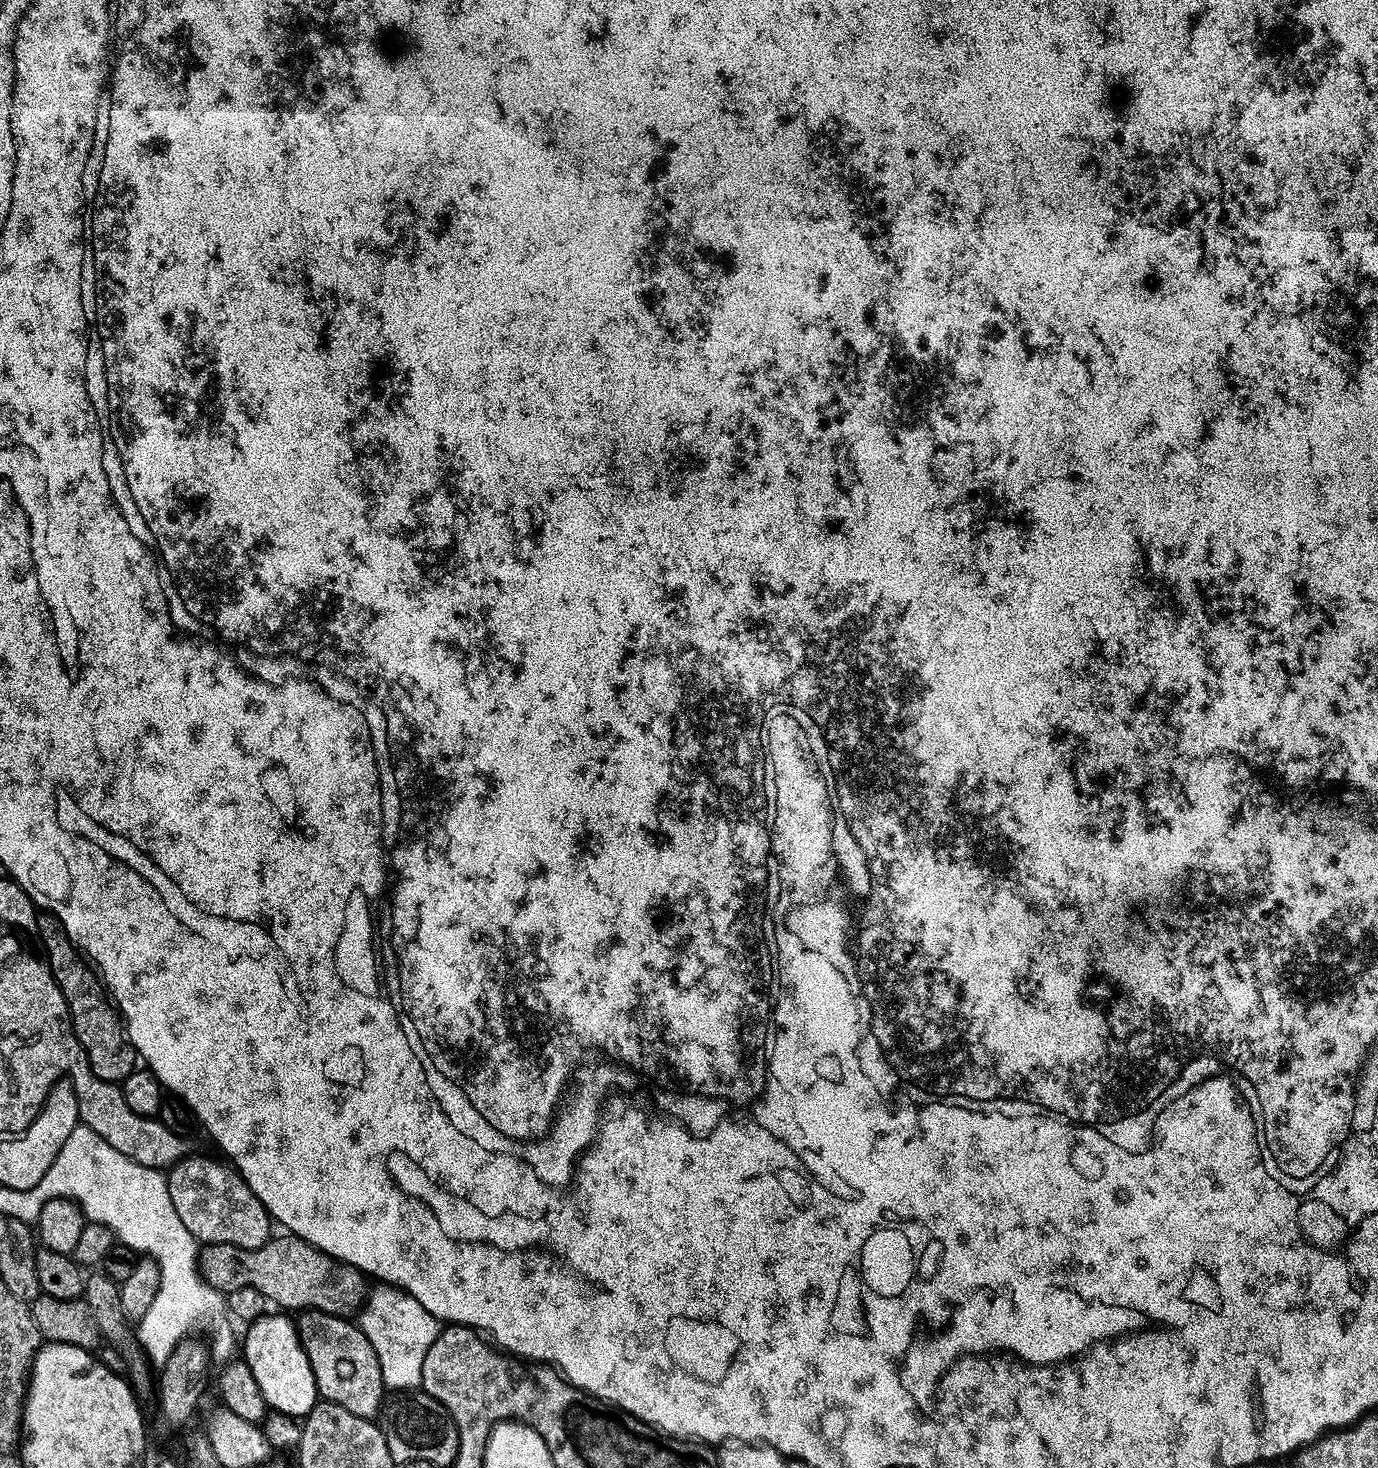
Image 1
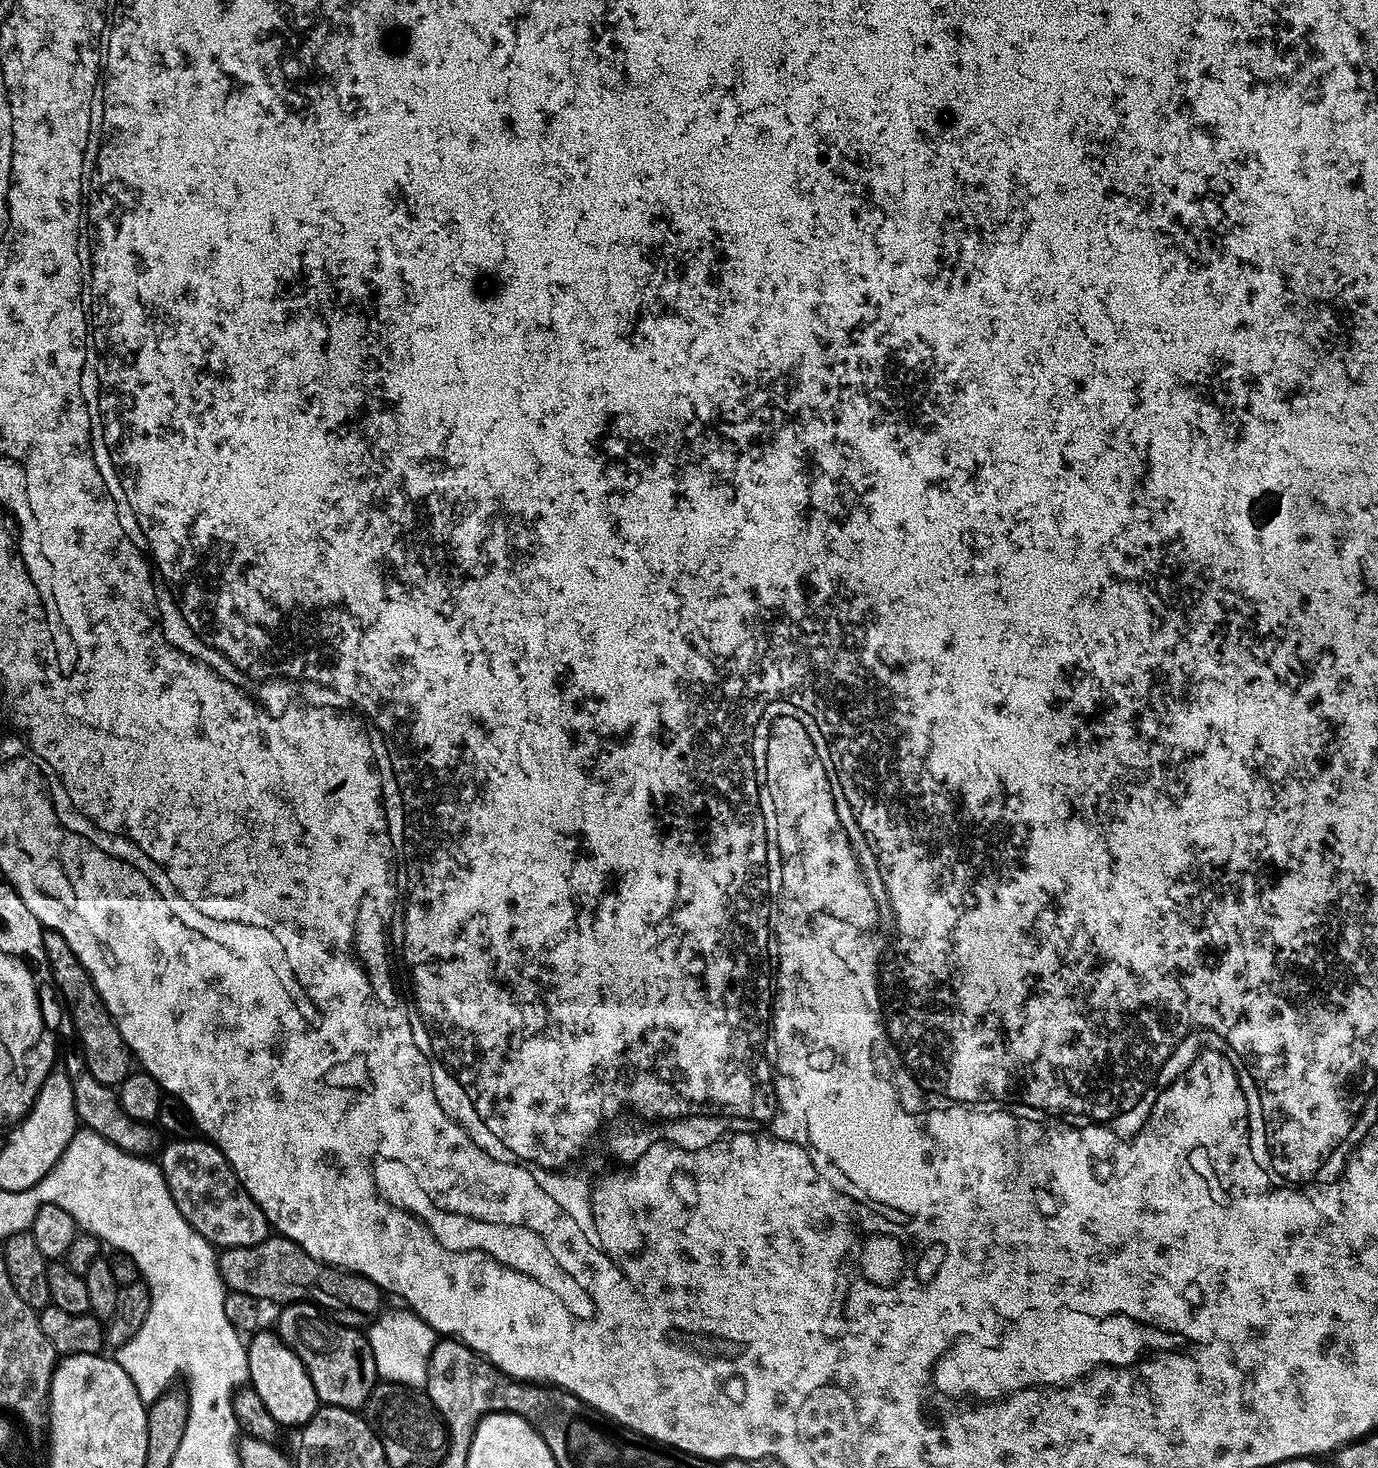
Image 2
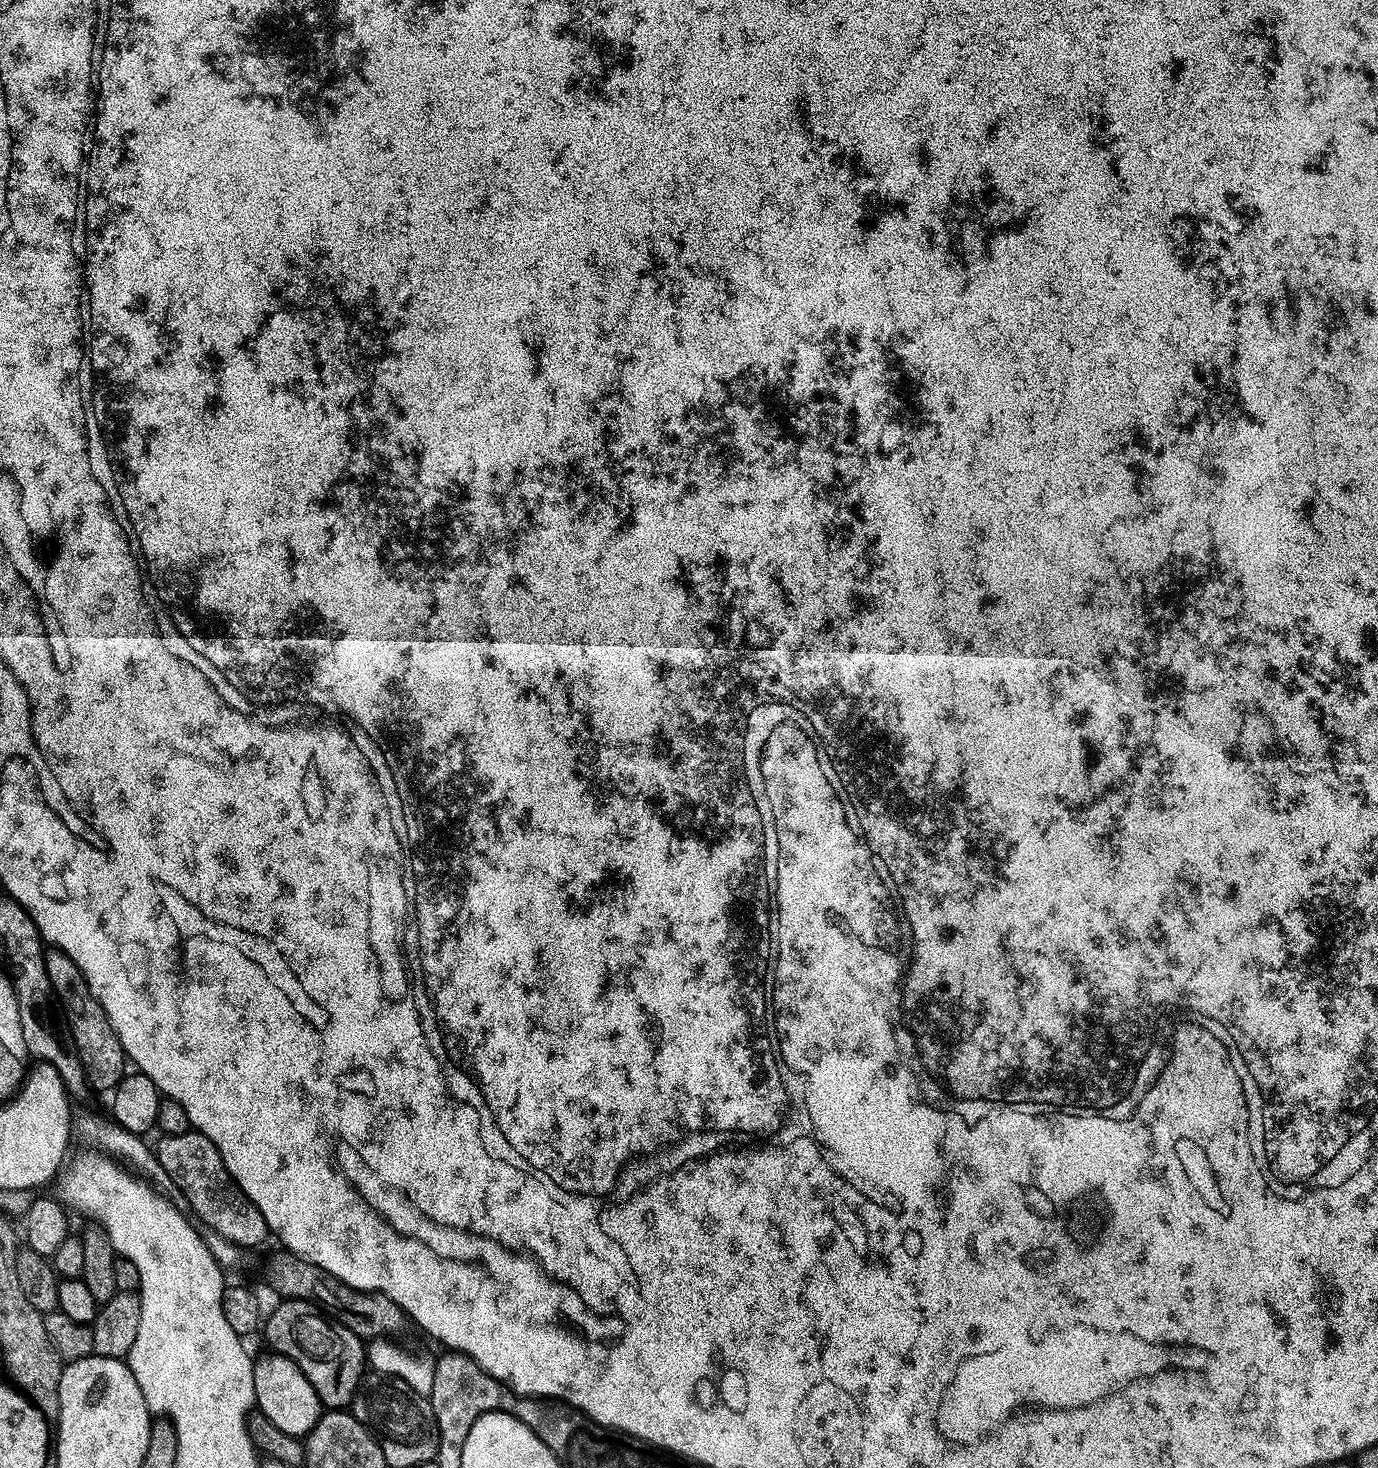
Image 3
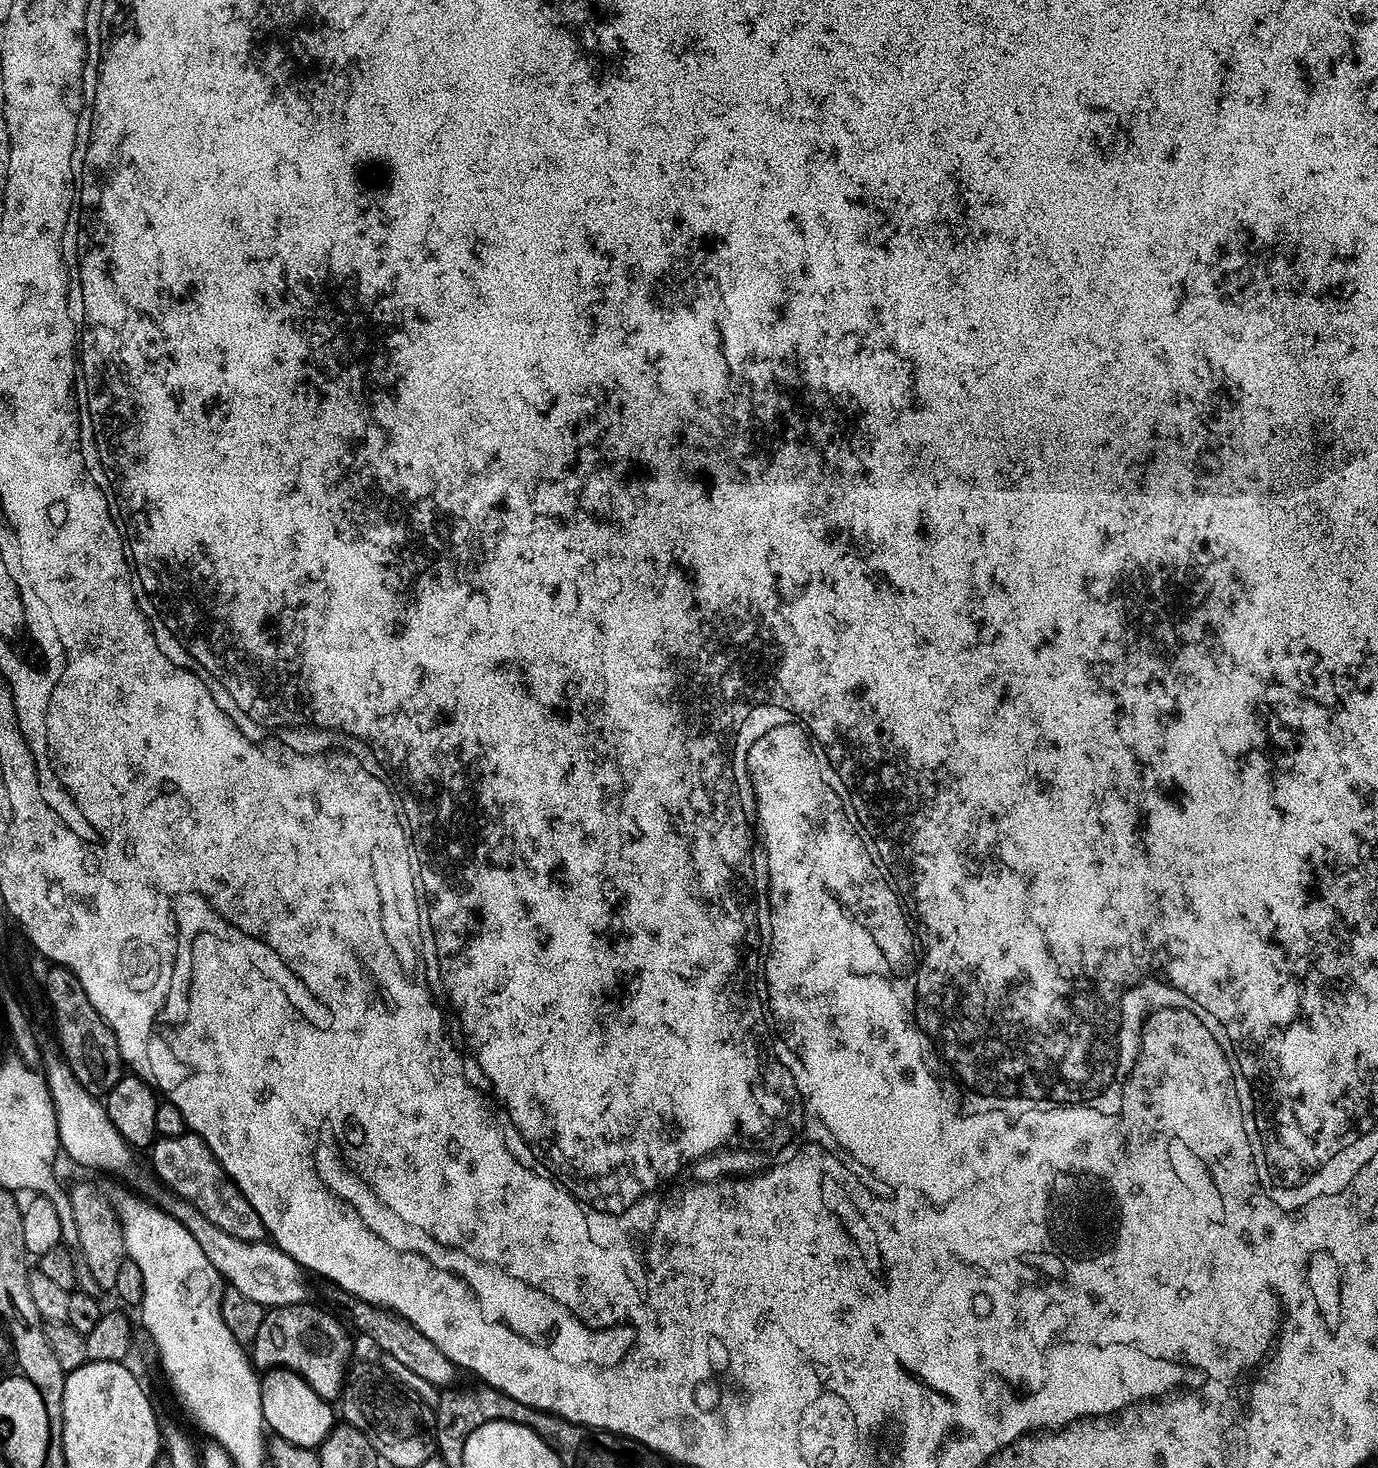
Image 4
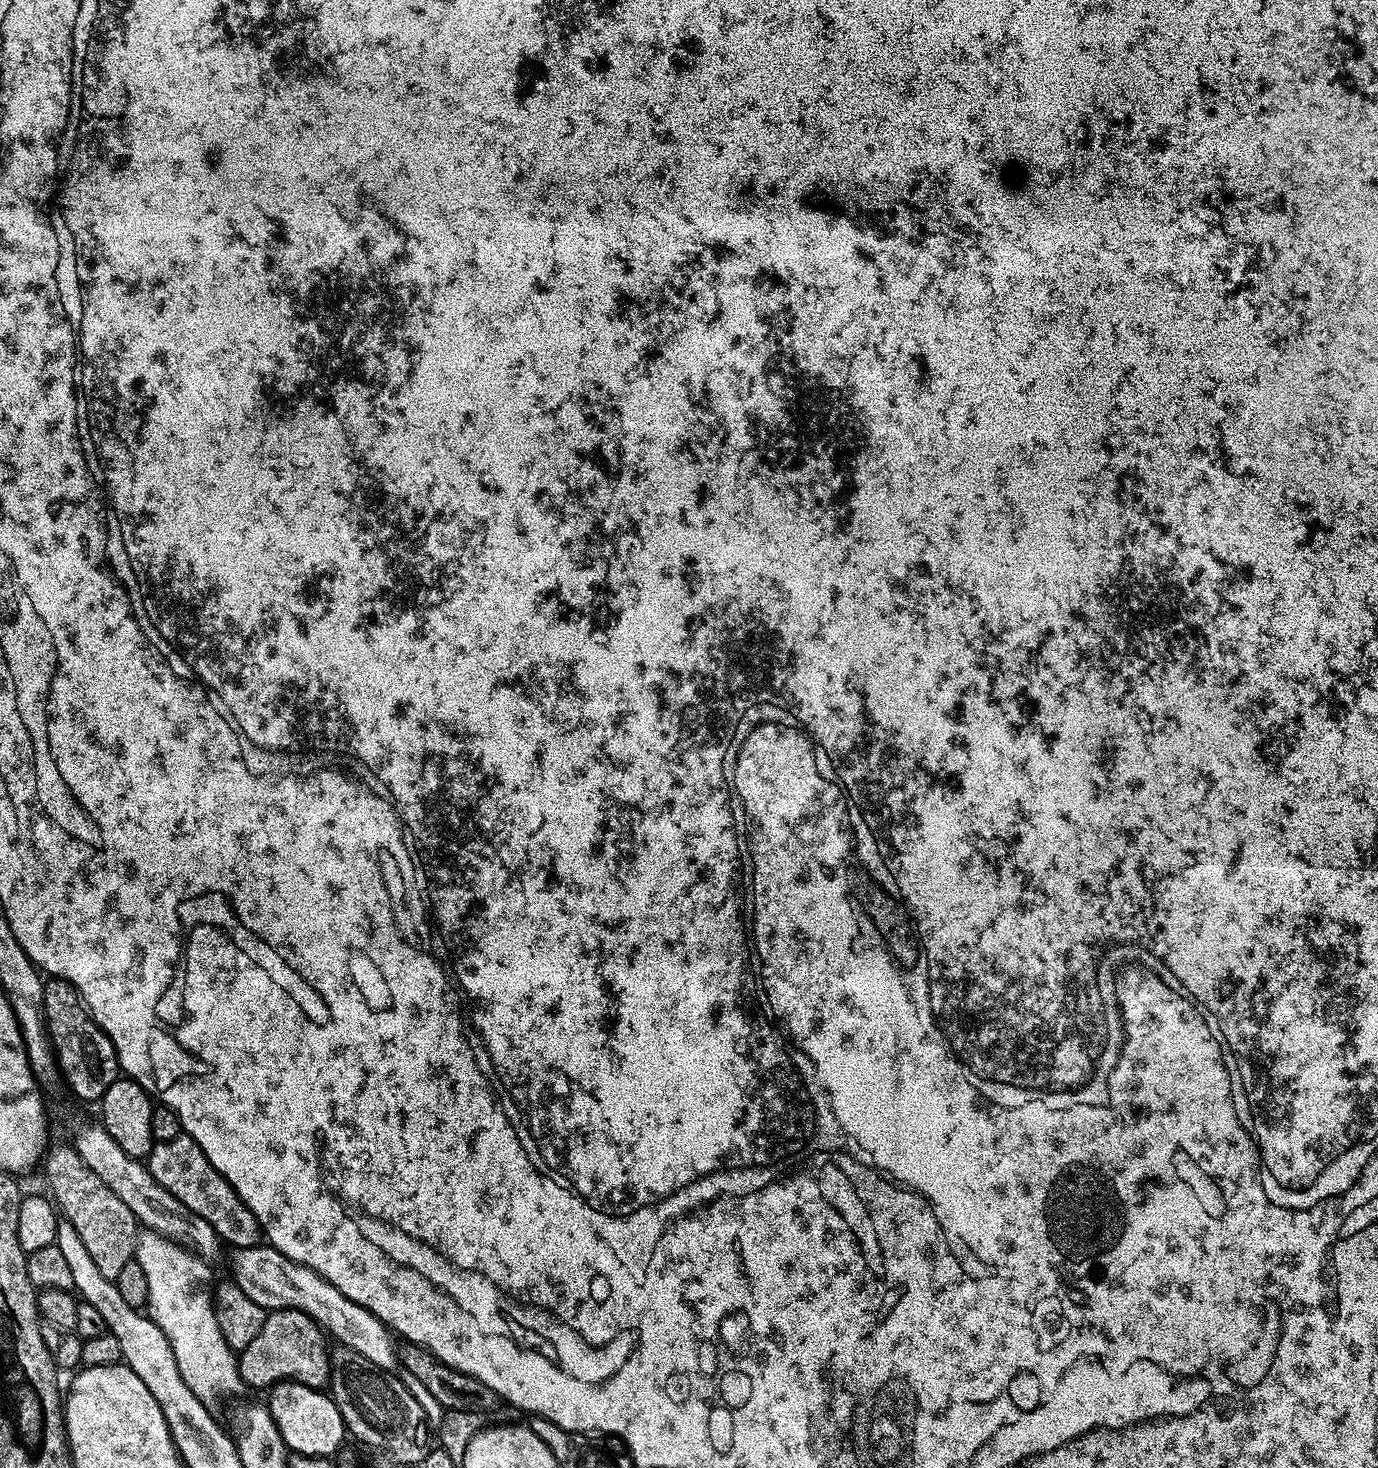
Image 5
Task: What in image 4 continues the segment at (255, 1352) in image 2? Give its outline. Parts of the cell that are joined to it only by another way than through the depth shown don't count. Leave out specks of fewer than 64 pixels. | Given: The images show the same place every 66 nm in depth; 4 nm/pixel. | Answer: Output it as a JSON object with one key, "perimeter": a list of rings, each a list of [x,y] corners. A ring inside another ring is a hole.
{"perimeter":[[[288,1368],[267,1369],[260,1376],[260,1393],[262,1394],[262,1414],[264,1415],[265,1425],[275,1435],[286,1438],[286,1442],[297,1444],[299,1448],[316,1450],[332,1432],[334,1427],[334,1419],[332,1420],[332,1412],[334,1416],[333,1405],[329,1401],[323,1400],[318,1394],[314,1394],[311,1386],[296,1372],[291,1372]]]}

